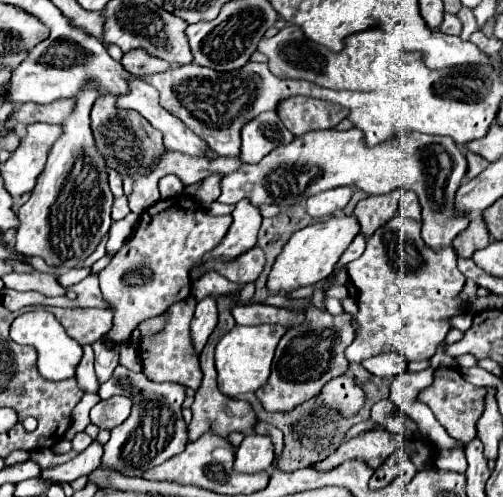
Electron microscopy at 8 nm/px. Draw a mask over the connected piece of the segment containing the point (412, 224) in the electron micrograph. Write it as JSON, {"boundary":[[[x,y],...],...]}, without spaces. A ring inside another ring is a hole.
{"boundary":[[[394,215],[384,227],[376,229],[372,237],[366,239],[366,251],[360,259],[348,263],[350,281],[358,291],[358,323],[360,323],[360,335],[352,341],[352,345],[345,350],[348,361],[364,361],[366,357],[378,355],[380,351],[398,349],[408,361],[428,361],[436,347],[444,341],[450,325],[446,323],[446,317],[458,315],[464,307],[464,301],[460,301],[458,293],[464,287],[466,277],[456,267],[456,253],[448,247],[446,251],[432,251],[420,237],[422,221],[412,219],[400,219],[400,215]]]}

